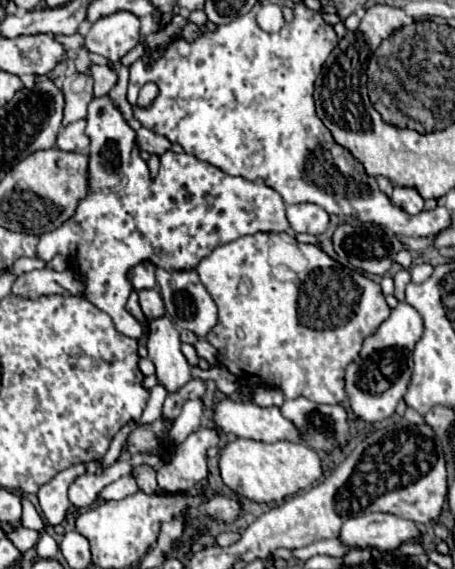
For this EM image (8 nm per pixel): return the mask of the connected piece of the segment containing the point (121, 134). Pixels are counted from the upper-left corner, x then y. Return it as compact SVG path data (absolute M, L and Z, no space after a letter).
M105 95L93 99L87 109L87 129L85 129L91 145L89 145L89 193L81 203L77 203L77 211L73 219L67 219L55 231L43 233L37 245L37 259L49 261L57 253L73 261L77 267L85 291L83 299L89 299L95 307L105 311L115 329L127 337L139 339L141 337L141 323L127 313L125 303L131 293L131 283L127 279L127 271L141 261L151 261L155 267L165 271L193 271L197 263L209 255L215 247L223 243L231 243L243 235L251 235L257 231L265 233L279 233L289 231L289 221L285 217L285 203L277 191L257 181L249 181L245 177L233 177L205 163L189 153L173 153L167 151L161 155L159 175L151 179L147 163L139 157L139 147L135 143L135 131L127 125L121 117L119 109L113 101Z

